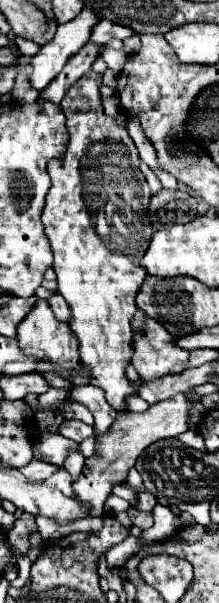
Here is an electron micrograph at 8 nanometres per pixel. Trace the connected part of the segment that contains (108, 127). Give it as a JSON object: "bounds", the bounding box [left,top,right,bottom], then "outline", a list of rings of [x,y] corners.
{"bounds":[42,71,154,411],"outline":[[[90,71],[82,79],[78,79],[60,101],[60,107],[66,115],[70,141],[64,159],[50,161],[46,167],[52,179],[52,187],[46,195],[42,223],[54,251],[58,291],[70,307],[68,325],[78,339],[80,363],[86,365],[86,371],[90,373],[90,385],[104,391],[106,401],[112,409],[128,411],[126,399],[130,395],[136,395],[136,389],[126,379],[126,367],[130,363],[130,319],[136,309],[136,293],[146,279],[146,271],[140,267],[140,259],[144,257],[154,235],[152,221],[148,217],[152,193],[138,167],[140,157],[134,141],[102,109],[98,91],[100,85],[102,75]]]}

